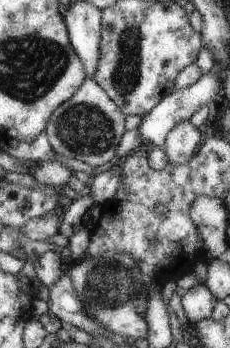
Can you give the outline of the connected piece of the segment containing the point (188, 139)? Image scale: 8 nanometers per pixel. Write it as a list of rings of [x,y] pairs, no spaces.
[[[183,120],[170,131],[160,148],[167,156],[169,164],[187,164],[196,155],[199,145],[199,130],[188,122]]]

